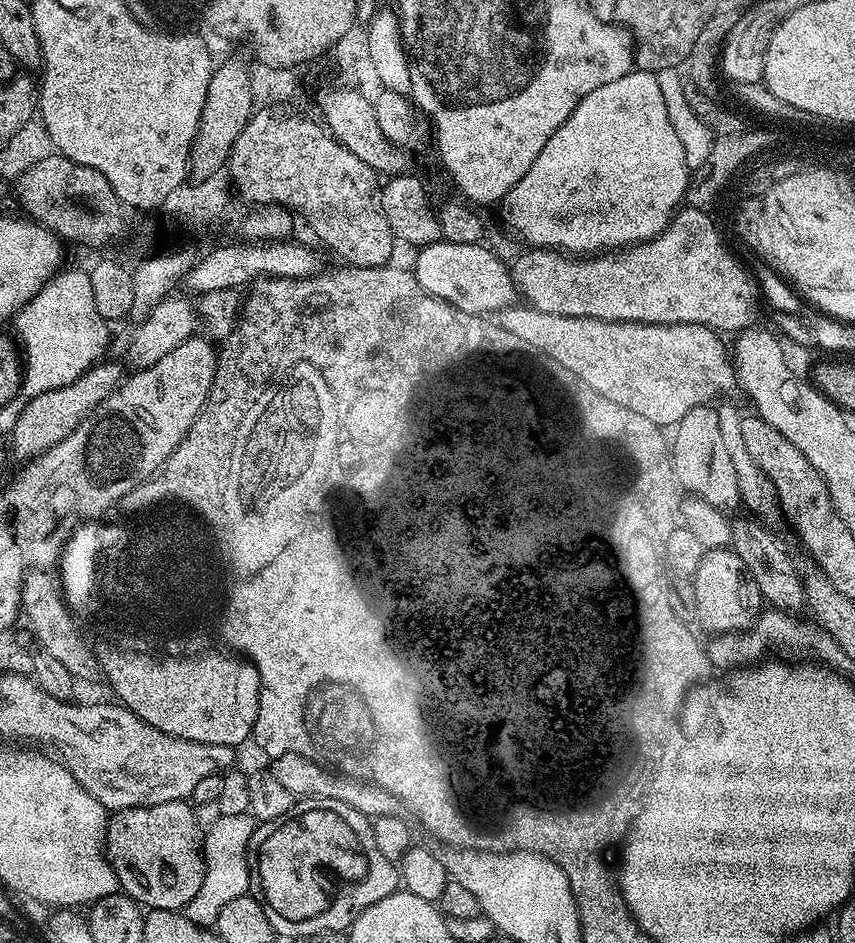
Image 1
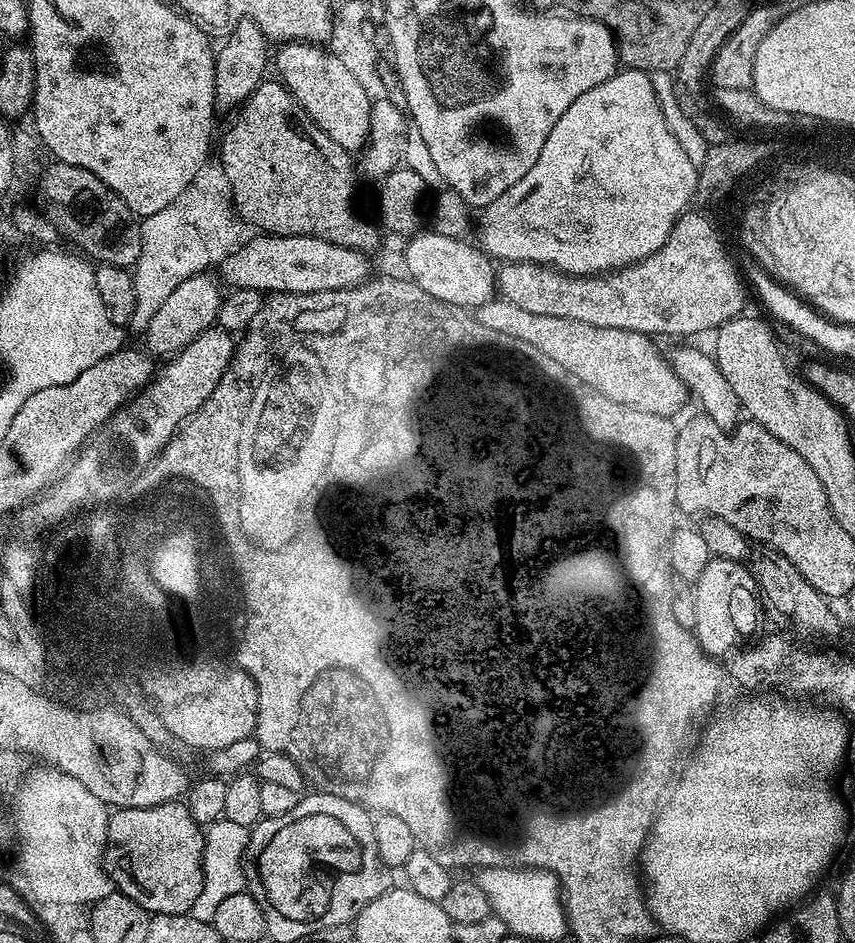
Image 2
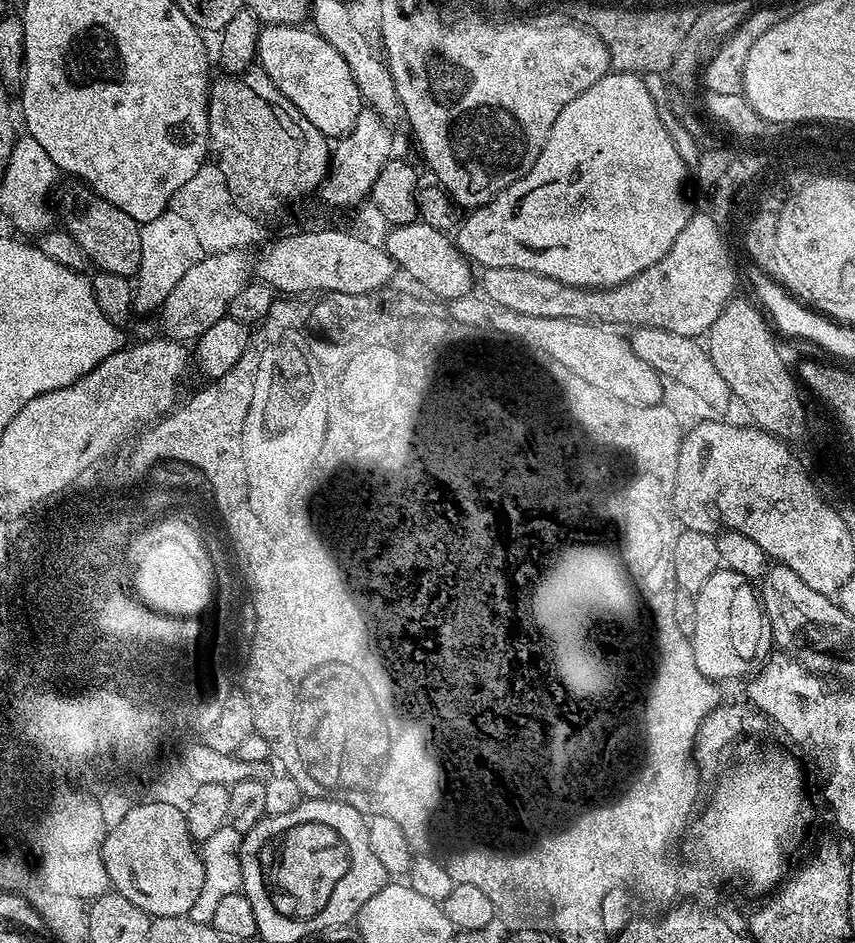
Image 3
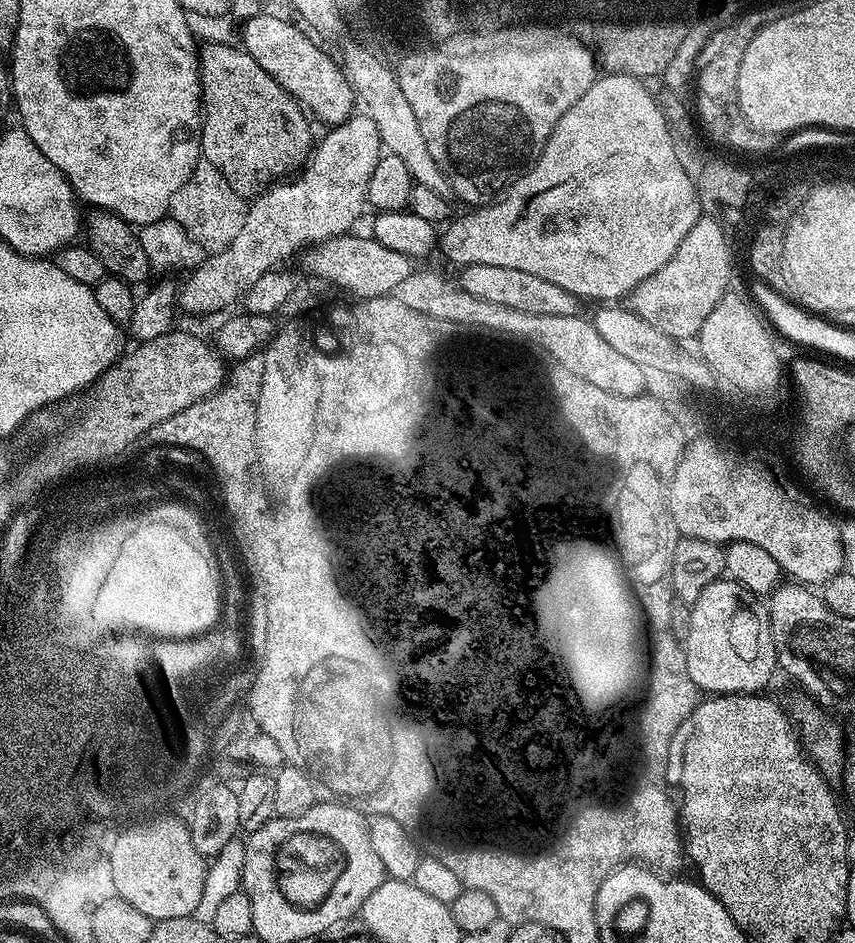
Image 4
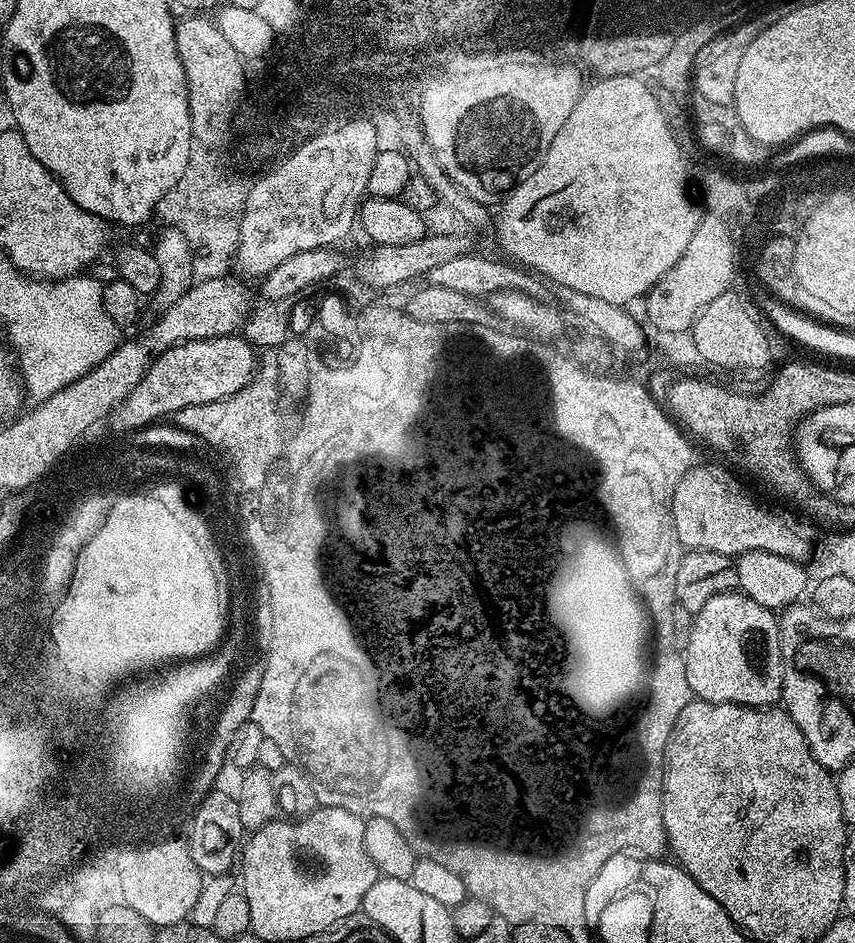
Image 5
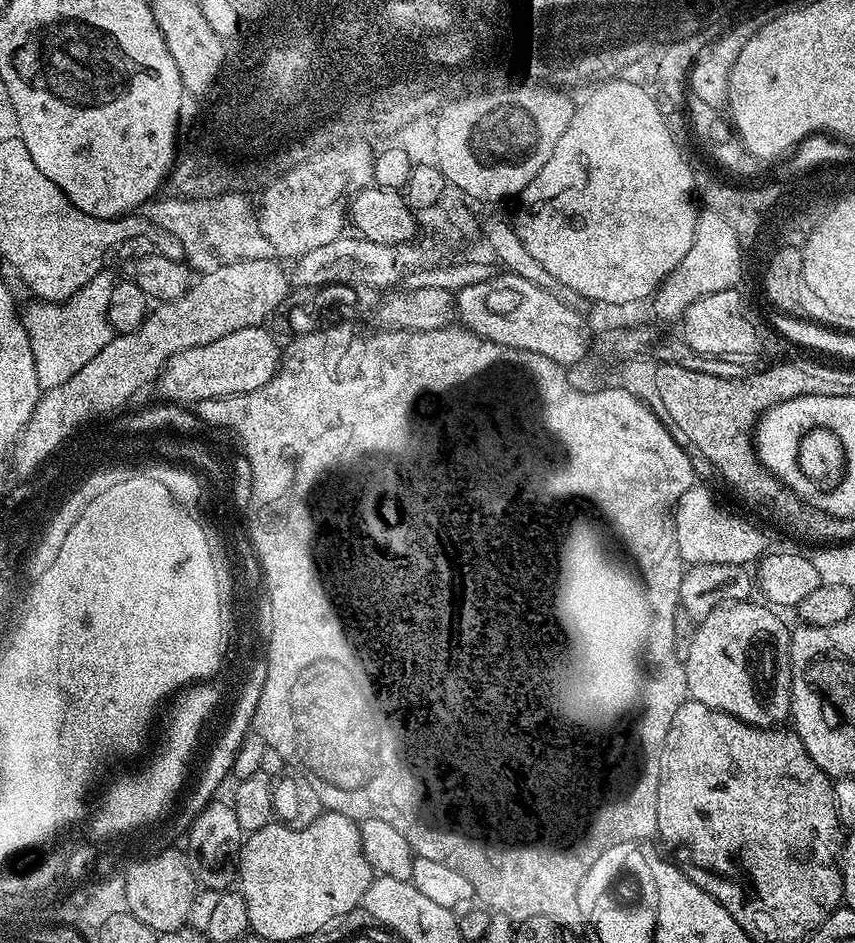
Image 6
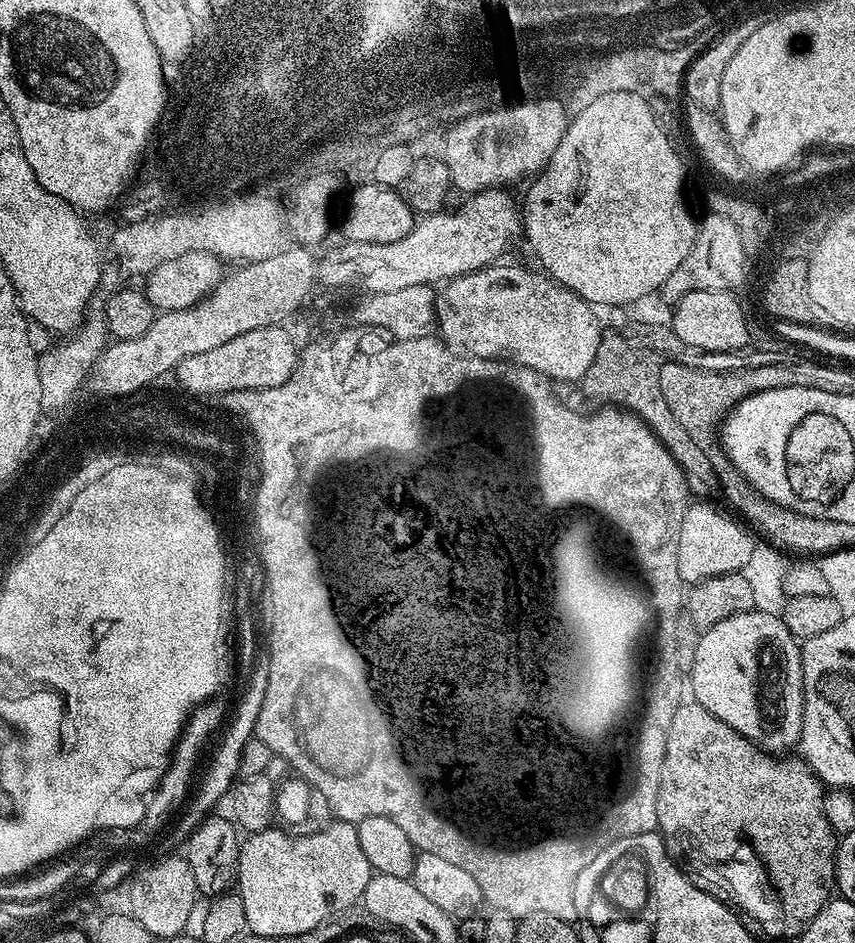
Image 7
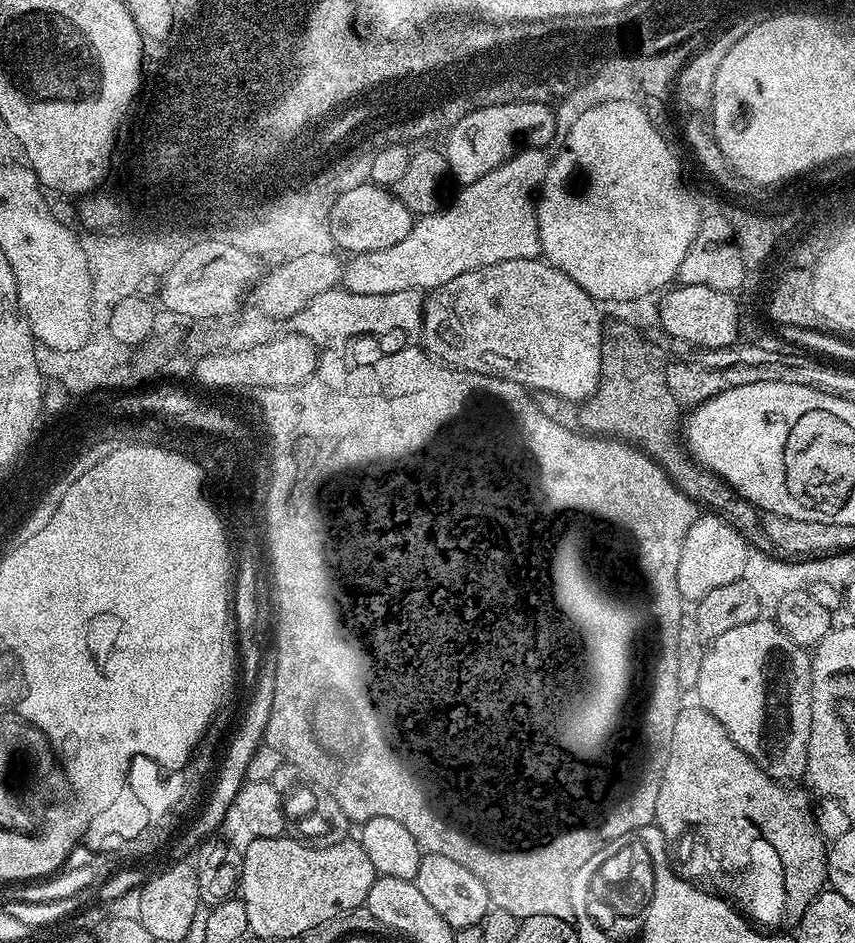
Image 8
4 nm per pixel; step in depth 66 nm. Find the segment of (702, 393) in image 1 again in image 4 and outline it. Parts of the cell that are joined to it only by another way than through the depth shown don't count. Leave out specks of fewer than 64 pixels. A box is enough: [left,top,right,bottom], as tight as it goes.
[402,271,645,396]

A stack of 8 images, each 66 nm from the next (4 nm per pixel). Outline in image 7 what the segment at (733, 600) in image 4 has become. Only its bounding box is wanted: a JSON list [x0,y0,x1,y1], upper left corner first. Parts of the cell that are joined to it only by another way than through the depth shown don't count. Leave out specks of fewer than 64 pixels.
[690,611,804,754]

